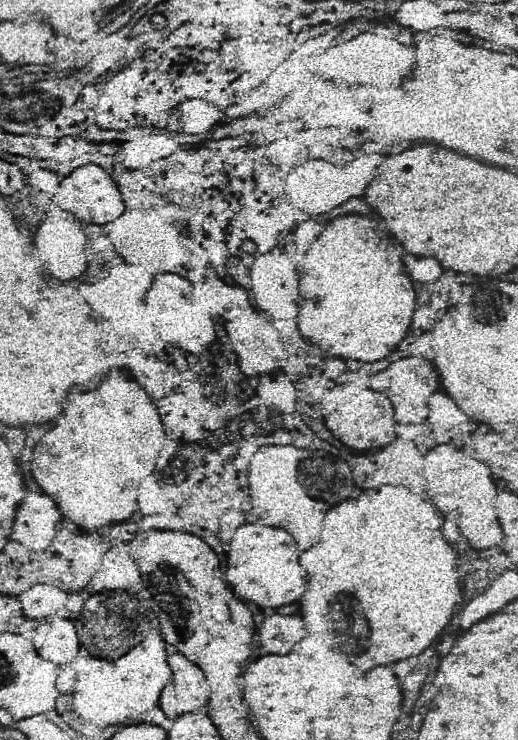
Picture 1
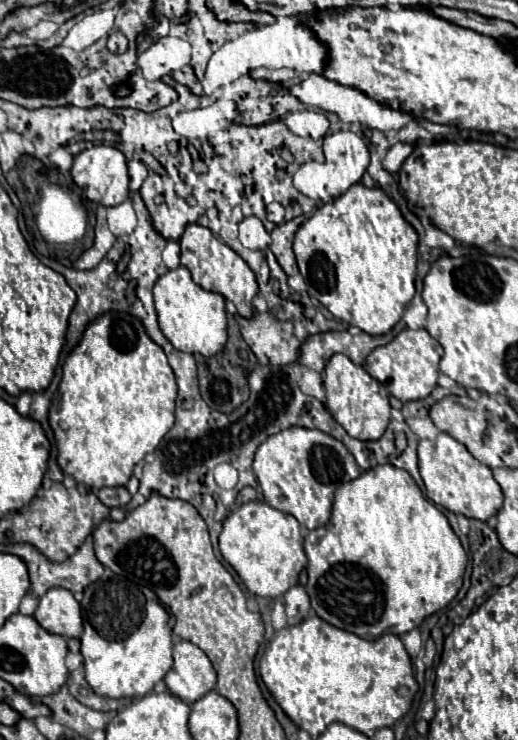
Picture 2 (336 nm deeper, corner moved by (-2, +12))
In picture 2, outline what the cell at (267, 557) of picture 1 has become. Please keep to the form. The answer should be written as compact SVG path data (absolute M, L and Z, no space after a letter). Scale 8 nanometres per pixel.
M260 500L246 502L226 516L218 544L224 560L236 570L244 586L264 598L284 596L286 590L298 582L298 574L308 562L298 520Z

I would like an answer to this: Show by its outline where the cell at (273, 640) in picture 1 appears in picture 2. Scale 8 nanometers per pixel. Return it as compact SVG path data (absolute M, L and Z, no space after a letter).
M300 584L292 586L286 592L284 604L286 604L286 614L288 614L288 624L290 626L302 622L310 614L310 598L308 598L306 590Z

